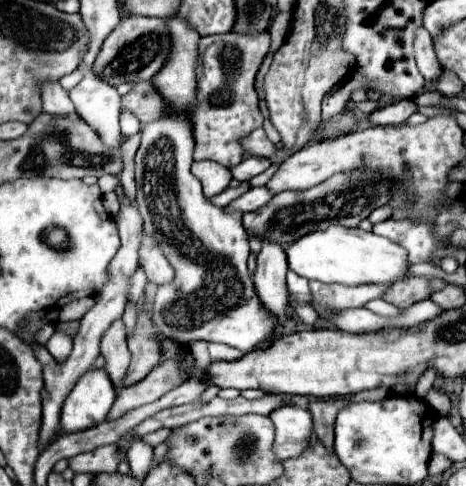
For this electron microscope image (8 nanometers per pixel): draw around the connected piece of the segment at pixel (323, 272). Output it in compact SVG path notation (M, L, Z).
M329 225L323 231L311 231L291 243L287 249L289 269L305 279L317 279L323 283L361 285L361 283L395 283L399 277L407 277L407 253L401 245L367 233L361 229L349 229L343 225Z

